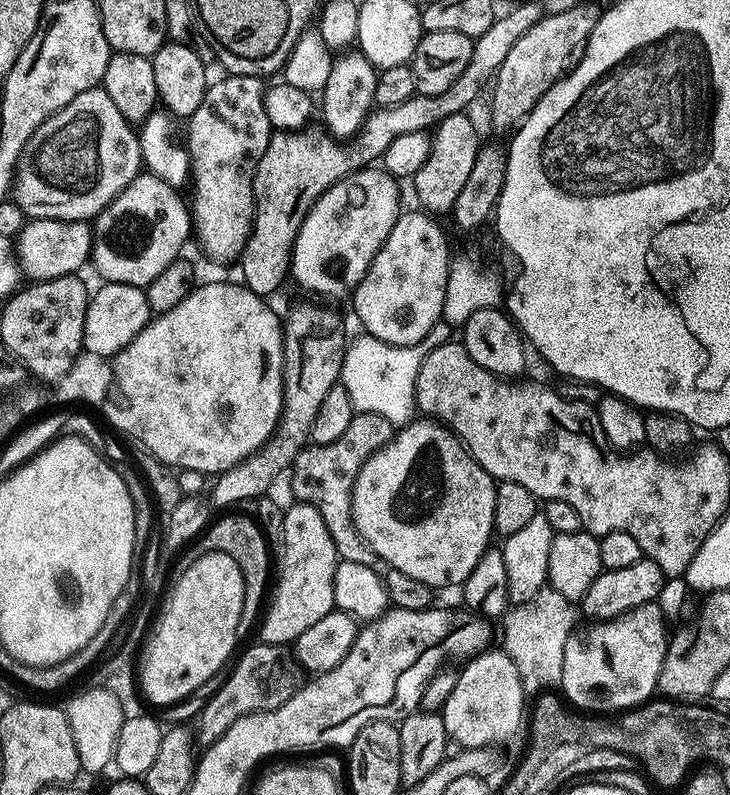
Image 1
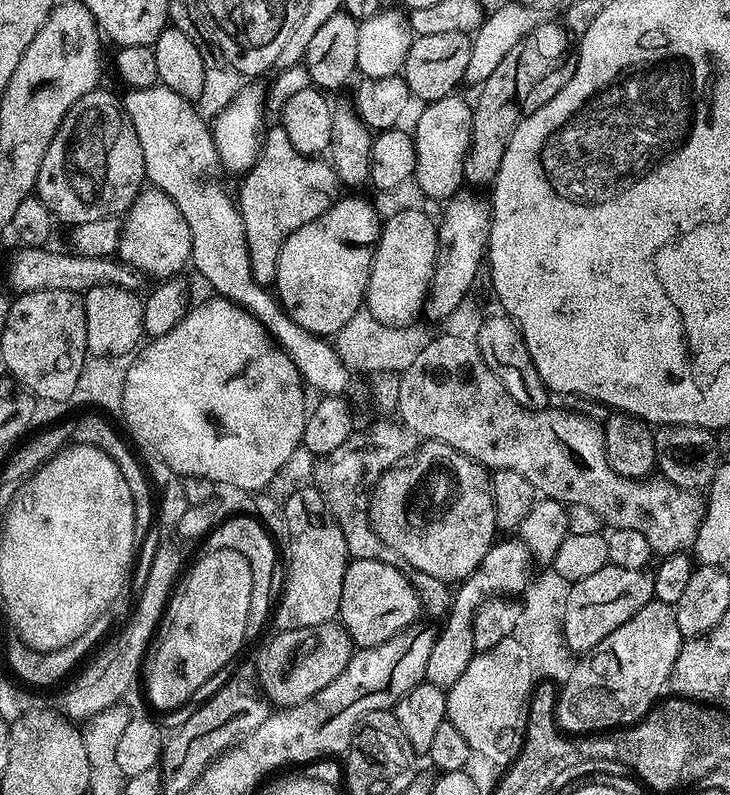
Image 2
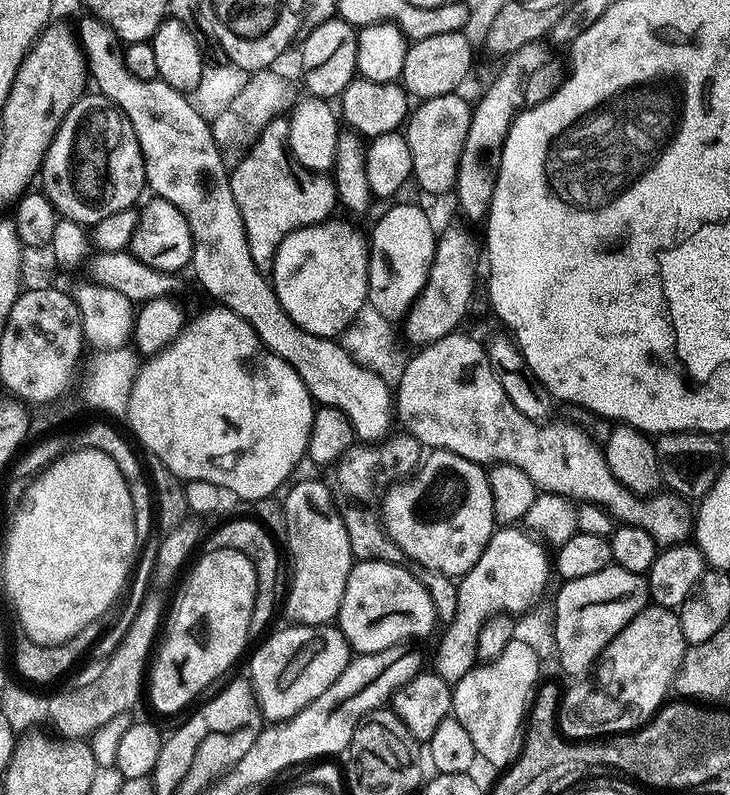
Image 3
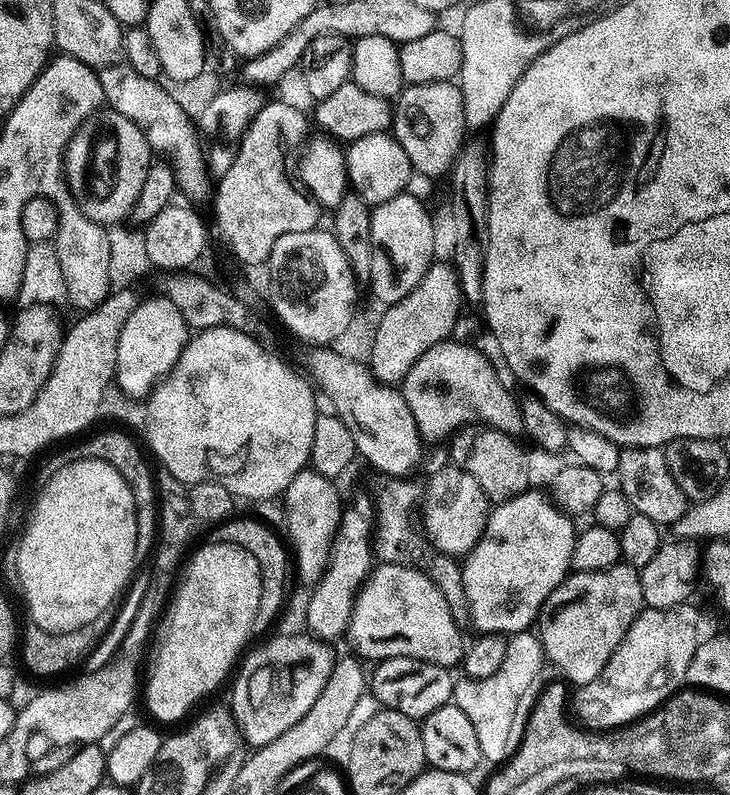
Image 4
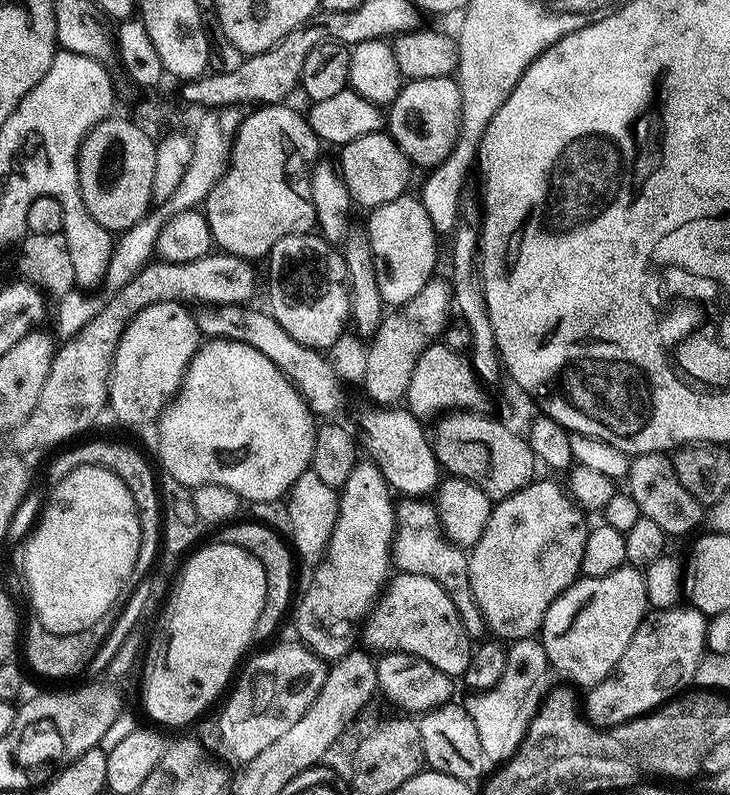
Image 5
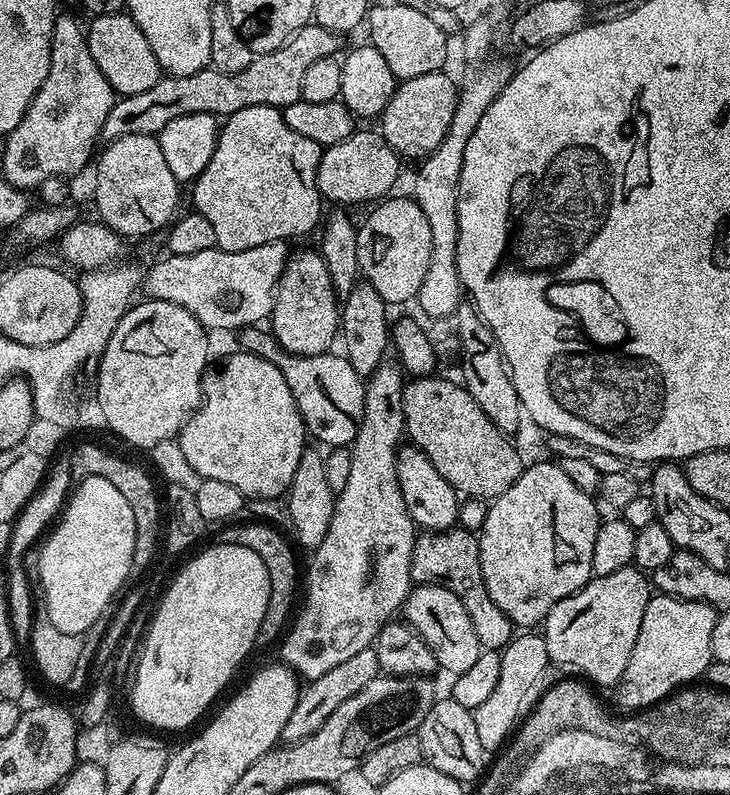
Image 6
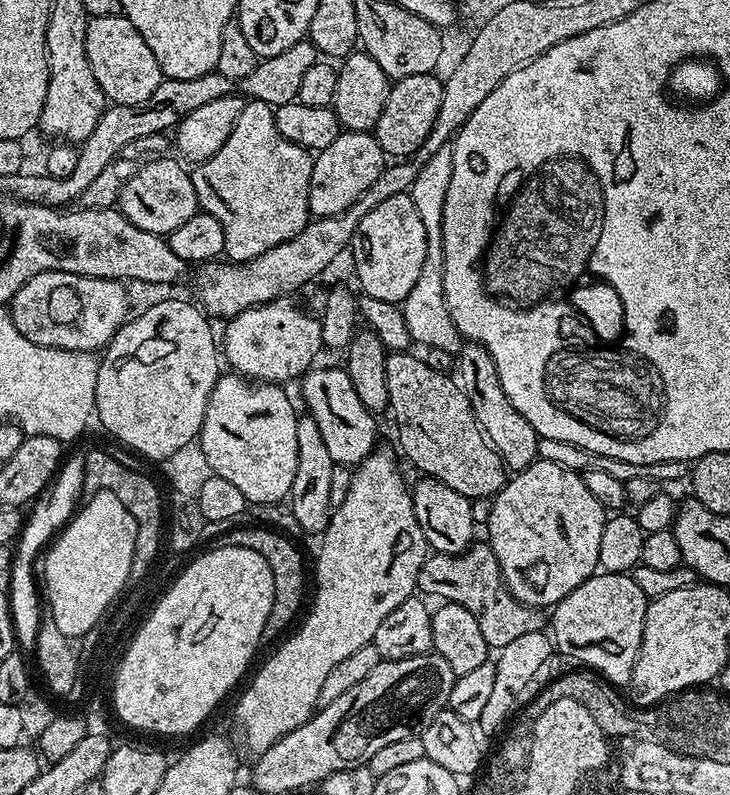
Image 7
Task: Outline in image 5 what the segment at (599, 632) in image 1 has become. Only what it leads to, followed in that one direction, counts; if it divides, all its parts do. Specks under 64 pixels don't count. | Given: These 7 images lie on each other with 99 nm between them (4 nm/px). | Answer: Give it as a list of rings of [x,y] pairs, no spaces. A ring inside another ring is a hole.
[[[691,606],[649,611],[638,630],[634,630],[634,638],[630,638],[630,646],[626,646],[626,654],[622,654],[619,669],[607,680],[587,689],[588,697],[582,700],[583,715],[597,728],[612,728],[615,724],[624,724],[627,720],[651,712],[653,708],[659,708],[677,695],[678,690],[687,689],[695,681],[698,662],[706,655],[707,628],[708,620],[704,613]]]

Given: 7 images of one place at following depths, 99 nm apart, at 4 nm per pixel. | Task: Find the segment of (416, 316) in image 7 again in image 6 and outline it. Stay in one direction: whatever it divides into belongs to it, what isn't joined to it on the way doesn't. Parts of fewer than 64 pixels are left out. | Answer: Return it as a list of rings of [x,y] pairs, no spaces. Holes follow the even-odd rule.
[[[457,99],[454,118],[450,122],[450,130],[446,130],[442,146],[419,161],[417,167],[420,169],[416,172],[416,185],[411,195],[422,214],[426,214],[426,222],[430,222],[430,266],[426,266],[426,278],[422,278],[420,292],[414,300],[420,303],[426,315],[436,320],[443,316],[455,317],[456,309],[462,303],[462,285],[458,274],[458,182],[466,142],[470,142],[470,134],[474,134],[482,114],[491,104],[489,100]]]

